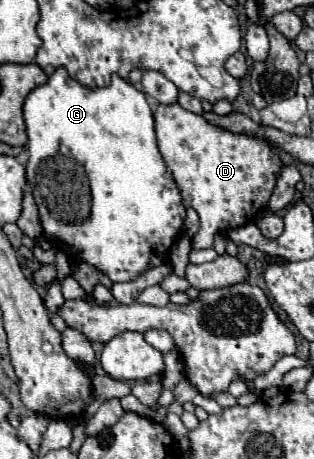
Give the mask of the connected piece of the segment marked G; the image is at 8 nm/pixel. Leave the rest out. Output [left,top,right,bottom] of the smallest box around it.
[24,68,186,282]

